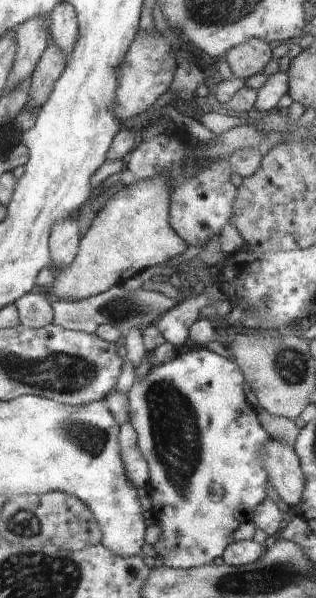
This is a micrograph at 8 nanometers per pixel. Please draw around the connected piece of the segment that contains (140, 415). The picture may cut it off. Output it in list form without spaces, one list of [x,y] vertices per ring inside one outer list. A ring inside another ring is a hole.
[[[188,345],[181,346],[179,353],[174,361],[170,363],[164,363],[164,365],[156,365],[151,367],[145,377],[142,377],[140,381],[134,380],[130,391],[127,392],[129,401],[129,422],[134,431],[137,433],[137,445],[138,449],[142,452],[148,469],[150,472],[148,490],[150,492],[150,498],[152,501],[152,510],[156,515],[156,525],[161,529],[161,535],[152,545],[155,558],[161,557],[163,559],[164,567],[171,567],[172,569],[192,569],[193,567],[202,567],[203,565],[210,565],[214,563],[214,559],[223,557],[224,551],[232,543],[232,531],[240,525],[240,523],[248,523],[253,521],[252,513],[254,509],[262,503],[264,497],[266,497],[266,483],[268,483],[268,476],[264,467],[262,467],[262,461],[260,461],[260,453],[264,451],[264,445],[271,439],[267,431],[264,431],[263,424],[258,423],[256,417],[256,409],[254,406],[250,407],[246,397],[244,397],[244,391],[242,391],[242,385],[244,385],[245,379],[238,369],[238,365],[234,361],[228,363],[228,358],[218,355],[209,349],[198,349],[188,347]]]

